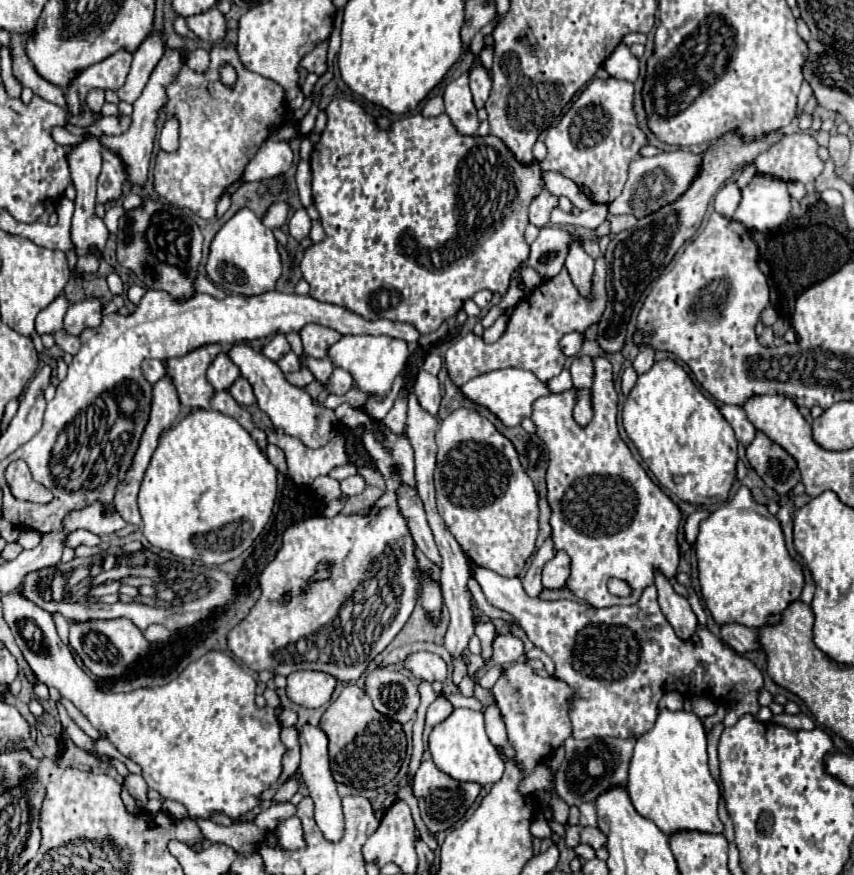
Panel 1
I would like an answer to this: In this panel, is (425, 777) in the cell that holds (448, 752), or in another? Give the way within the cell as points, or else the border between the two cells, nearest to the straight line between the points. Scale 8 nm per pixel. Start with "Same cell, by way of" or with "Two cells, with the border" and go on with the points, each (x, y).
Two cells, with the border (432, 759), (438, 770), (448, 774), (454, 780), (463, 783), (475, 782), (483, 787)

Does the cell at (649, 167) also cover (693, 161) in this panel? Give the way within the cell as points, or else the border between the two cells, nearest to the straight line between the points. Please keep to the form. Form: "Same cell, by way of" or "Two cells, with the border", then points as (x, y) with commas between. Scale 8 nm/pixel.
Same cell, by way of (662, 160)

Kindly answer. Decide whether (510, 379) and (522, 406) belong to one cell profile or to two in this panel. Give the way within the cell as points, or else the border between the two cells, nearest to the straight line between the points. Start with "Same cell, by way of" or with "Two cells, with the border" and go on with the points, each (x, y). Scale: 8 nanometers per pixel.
Same cell, by way of (521, 384)

